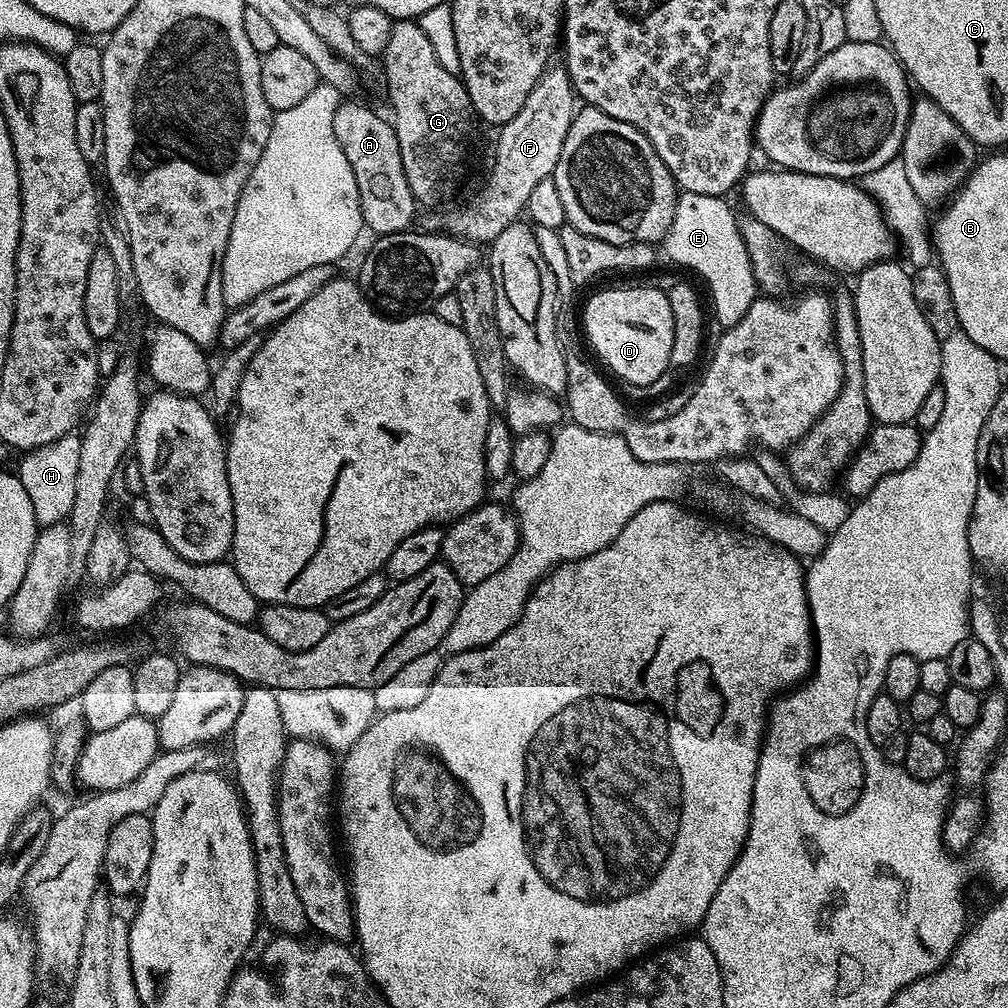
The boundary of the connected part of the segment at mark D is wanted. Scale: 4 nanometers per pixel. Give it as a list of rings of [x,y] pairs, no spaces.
[[[604,288],[588,300],[582,316],[582,332],[588,335],[600,360],[620,380],[644,388],[670,368],[670,346],[674,346],[674,314],[670,314],[668,293],[661,288]]]

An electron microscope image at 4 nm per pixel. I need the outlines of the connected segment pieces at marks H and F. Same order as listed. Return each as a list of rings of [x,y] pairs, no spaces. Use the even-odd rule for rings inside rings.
[[[69,434],[54,442],[46,442],[46,446],[38,446],[19,457],[18,475],[22,486],[26,486],[26,494],[30,494],[30,502],[34,502],[37,525],[58,524],[70,514],[78,479],[78,454],[82,454],[80,436]]]
[[[549,66],[542,78],[538,78],[534,90],[530,90],[530,98],[526,98],[522,110],[518,110],[510,122],[499,125],[496,157],[492,160],[492,173],[488,176],[484,193],[469,208],[460,208],[457,212],[429,211],[432,213],[424,220],[425,229],[471,240],[477,246],[488,246],[502,230],[525,215],[534,186],[549,179],[558,166],[562,142],[566,142],[570,122],[578,111],[578,97],[572,89],[568,69],[559,67]]]

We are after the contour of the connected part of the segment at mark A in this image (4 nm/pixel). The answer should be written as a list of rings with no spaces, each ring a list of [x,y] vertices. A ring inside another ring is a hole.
[[[347,100],[336,105],[334,138],[338,138],[338,146],[342,146],[342,154],[346,154],[350,170],[354,170],[354,182],[358,182],[364,228],[380,236],[409,231],[413,227],[412,219],[416,216],[418,202],[402,170],[402,150],[398,150],[396,129],[374,109]]]

